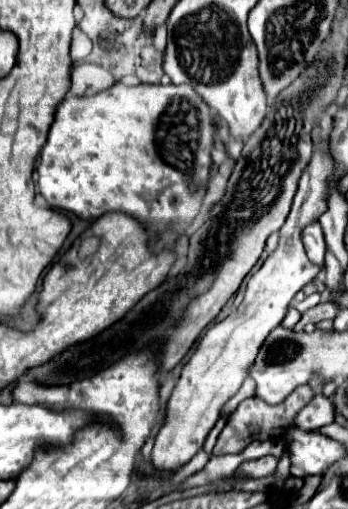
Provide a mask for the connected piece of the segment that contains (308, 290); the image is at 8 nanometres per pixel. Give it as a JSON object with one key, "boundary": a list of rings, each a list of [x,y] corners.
{"boundary":[[[314,279],[314,281],[310,281],[302,291],[298,291],[296,293],[296,301],[302,301],[304,297],[308,297],[308,295],[312,295],[312,293],[322,293],[326,289],[326,285],[320,281],[320,279]]]}

